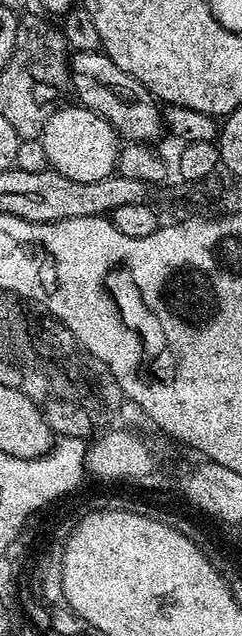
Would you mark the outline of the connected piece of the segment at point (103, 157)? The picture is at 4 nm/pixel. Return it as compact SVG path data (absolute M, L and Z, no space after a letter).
M63 106L48 118L40 137L50 168L77 182L99 182L115 175L120 137L114 127L91 108Z

